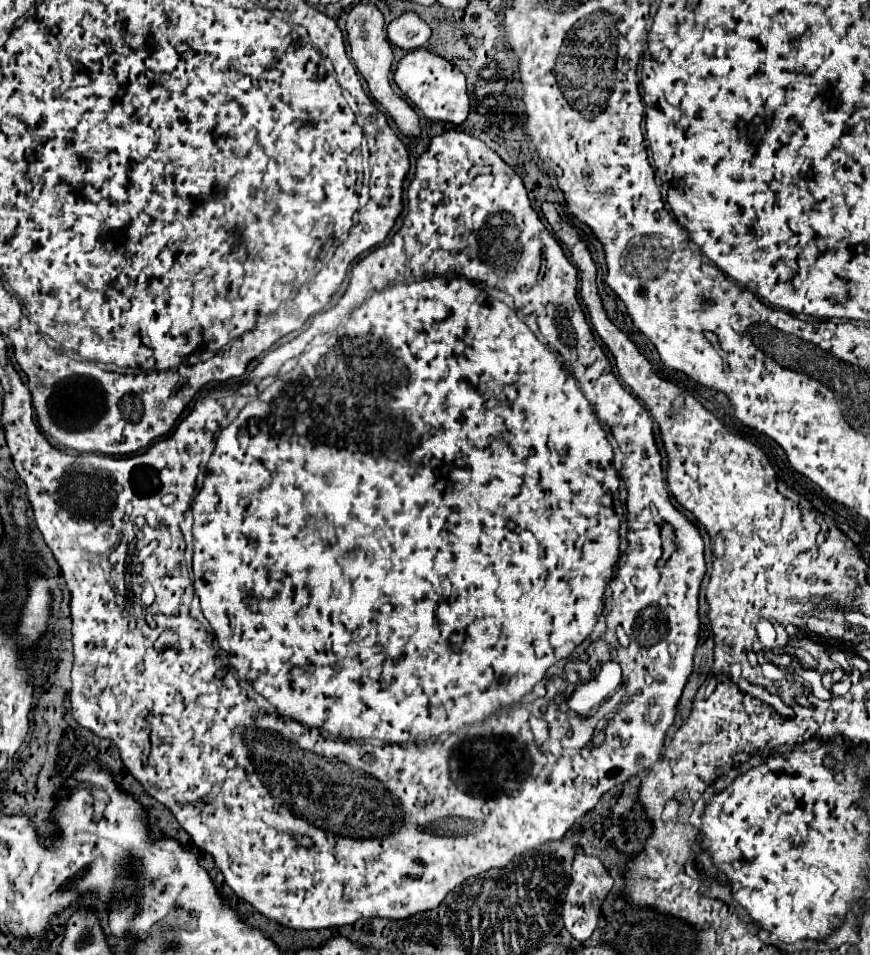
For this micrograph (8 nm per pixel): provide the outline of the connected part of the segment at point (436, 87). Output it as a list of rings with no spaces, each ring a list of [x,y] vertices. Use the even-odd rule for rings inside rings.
[[[425,47],[405,53],[393,73],[395,85],[433,121],[445,121],[461,125],[469,115],[469,95],[465,87],[465,75],[453,67],[447,59],[427,51]]]

